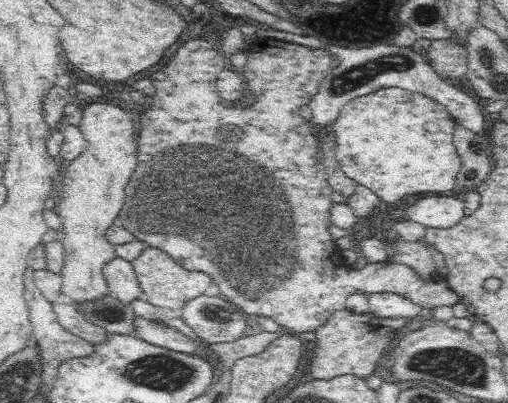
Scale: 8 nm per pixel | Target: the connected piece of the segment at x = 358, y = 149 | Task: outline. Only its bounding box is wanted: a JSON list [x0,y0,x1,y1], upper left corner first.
[332,88,462,206]

